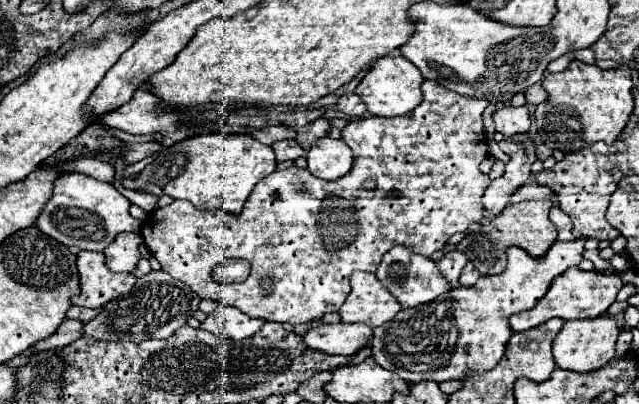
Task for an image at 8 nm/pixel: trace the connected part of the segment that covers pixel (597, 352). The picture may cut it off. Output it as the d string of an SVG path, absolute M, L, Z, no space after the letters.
M600 315L596 319L566 321L552 345L556 365L560 369L568 369L568 371L576 371L576 373L590 373L590 371L602 369L614 357L618 333L620 333L620 329L618 329L616 319L606 317L606 315Z

